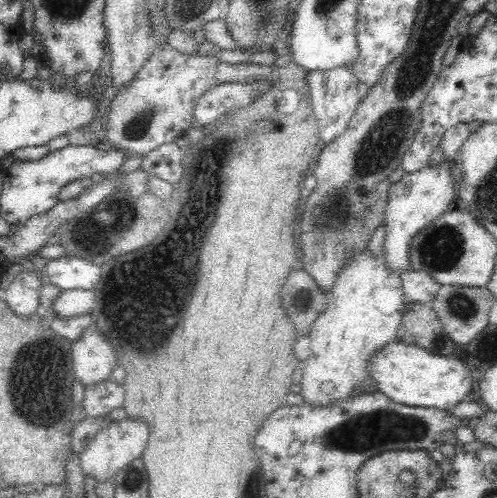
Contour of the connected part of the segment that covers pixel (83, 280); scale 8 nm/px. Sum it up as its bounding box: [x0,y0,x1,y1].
[45,255,100,291]

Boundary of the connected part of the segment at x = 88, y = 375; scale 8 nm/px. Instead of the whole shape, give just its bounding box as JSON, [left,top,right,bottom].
[72,326,116,387]

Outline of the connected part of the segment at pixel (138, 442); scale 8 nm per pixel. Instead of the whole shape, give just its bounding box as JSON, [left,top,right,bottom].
[78,418,148,482]

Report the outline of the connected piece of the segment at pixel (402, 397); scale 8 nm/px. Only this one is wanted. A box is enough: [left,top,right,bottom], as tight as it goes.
[368,340,473,411]

